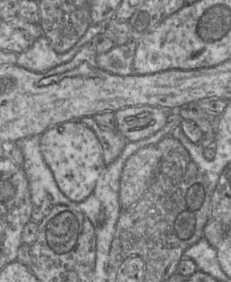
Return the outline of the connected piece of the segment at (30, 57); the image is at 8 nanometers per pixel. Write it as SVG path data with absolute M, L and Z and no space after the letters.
M91 24L78 42L67 52L57 53L45 35L41 35L28 49L17 55L16 64L33 72L46 72L69 62L94 36L104 32L105 24Z

